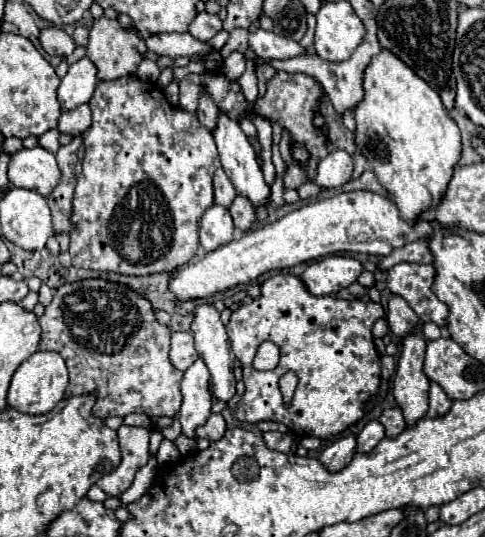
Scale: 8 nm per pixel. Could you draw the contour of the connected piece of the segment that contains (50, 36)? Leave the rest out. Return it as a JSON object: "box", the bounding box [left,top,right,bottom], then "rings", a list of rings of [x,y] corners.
{"box":[40,27,76,57],"rings":[[[46,27],[40,31],[40,45],[48,55],[58,55],[58,57],[70,57],[72,51],[76,49],[74,39],[60,27]]]}

